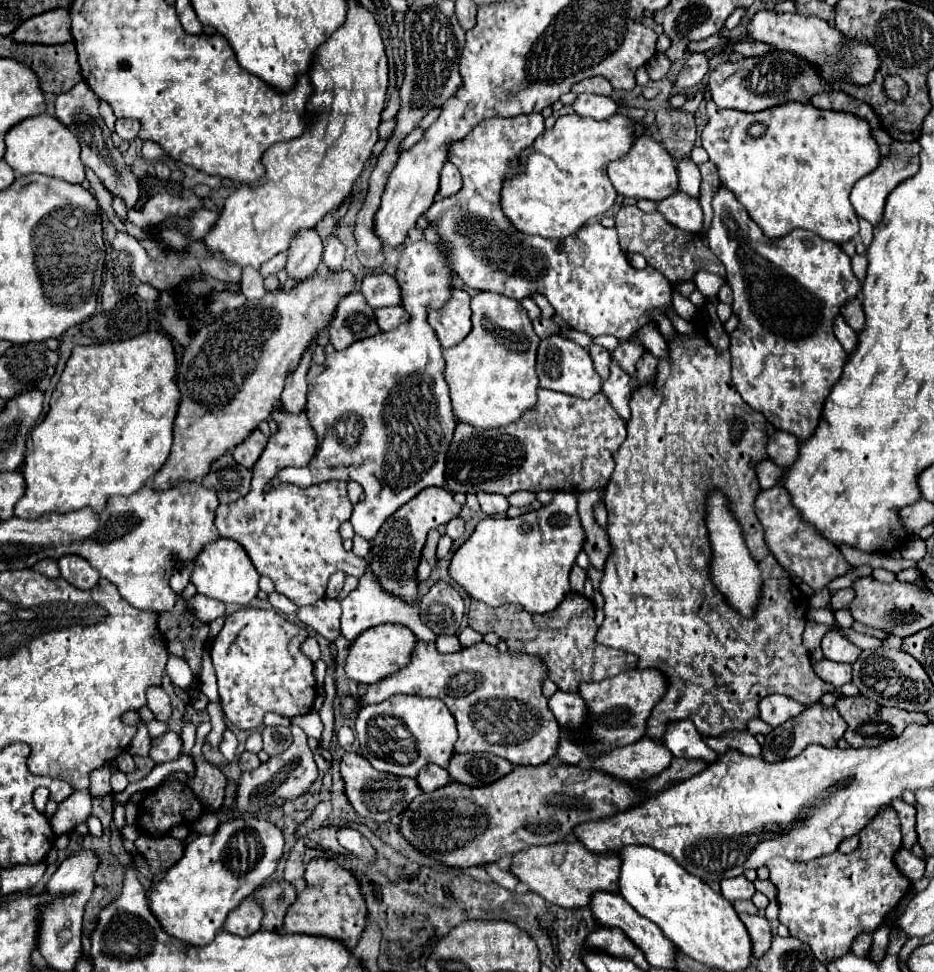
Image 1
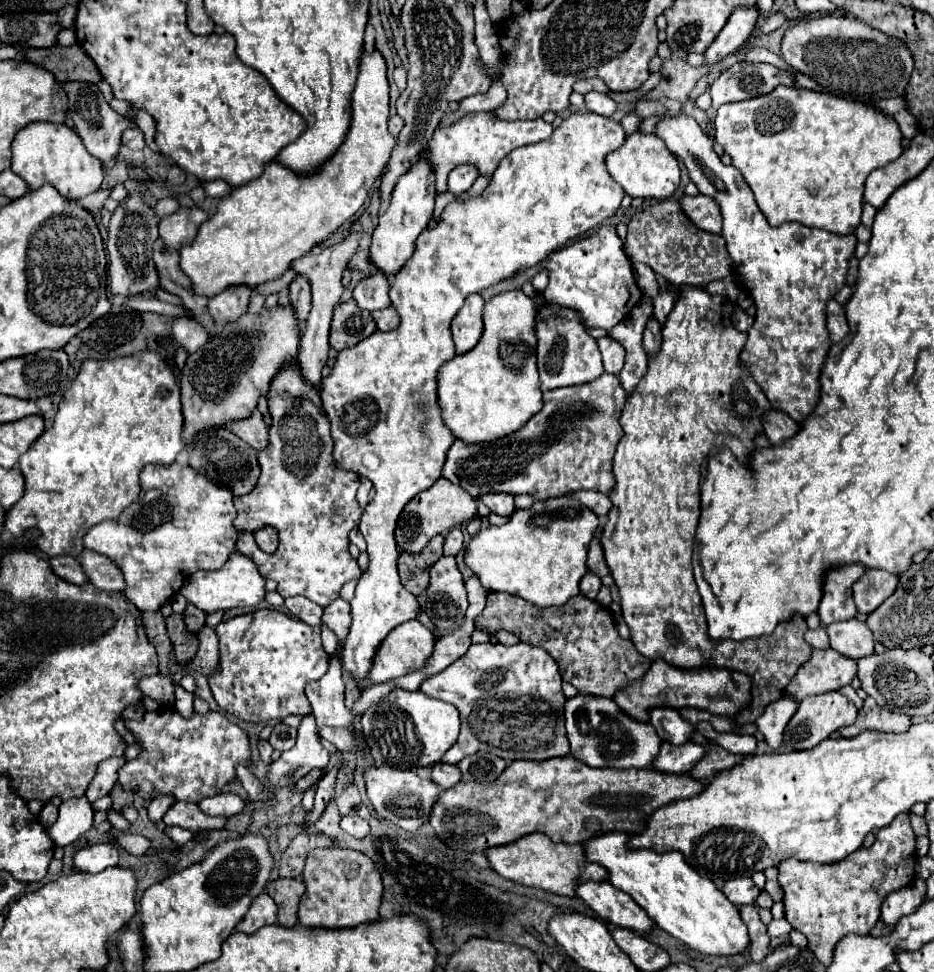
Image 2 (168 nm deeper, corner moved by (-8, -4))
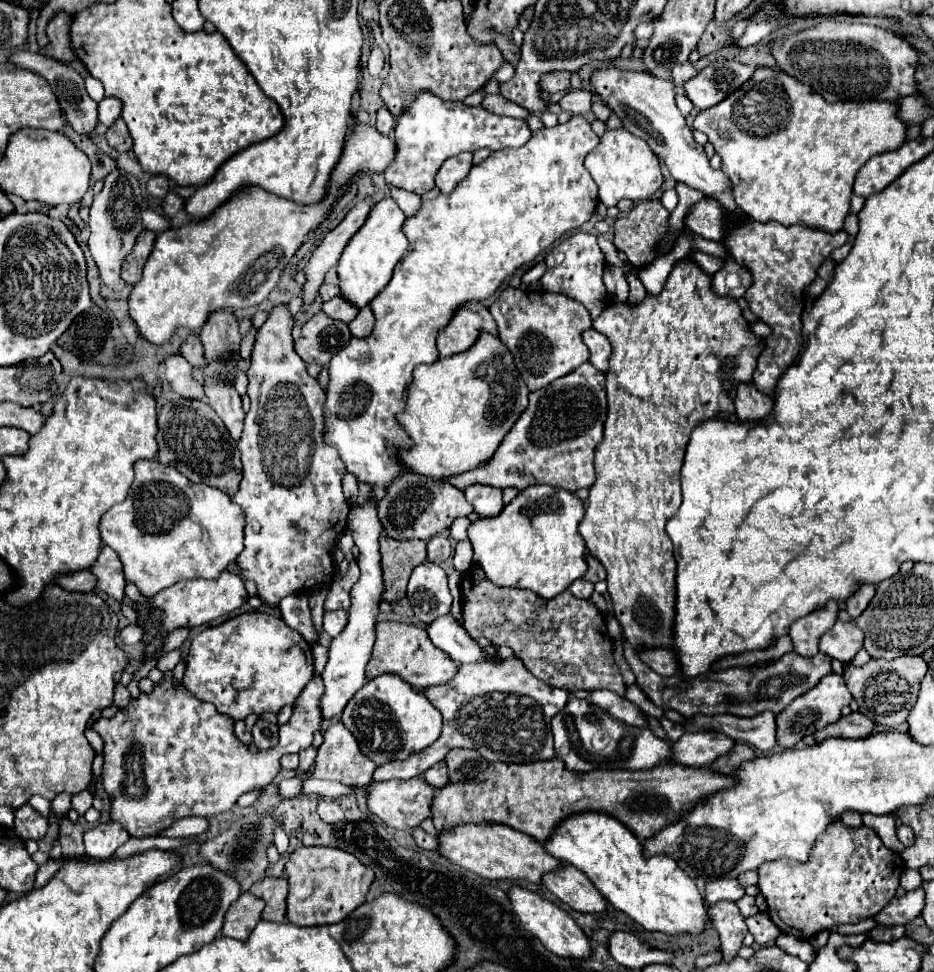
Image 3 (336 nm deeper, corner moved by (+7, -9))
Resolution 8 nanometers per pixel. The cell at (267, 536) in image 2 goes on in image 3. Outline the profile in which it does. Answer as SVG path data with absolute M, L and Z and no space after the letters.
M138 460L134 464L134 472L136 472L136 478L132 482L132 488L126 496L124 502L120 504L114 504L100 520L100 534L102 534L102 544L114 548L124 564L124 574L126 574L126 580L128 582L134 582L138 586L138 590L144 594L144 596L154 596L158 594L160 590L168 588L168 586L174 586L176 582L182 582L182 580L194 580L194 578L218 578L238 556L240 552L244 550L244 512L240 510L240 506L236 506L228 494L224 494L222 490L216 490L214 486L204 486L204 484L194 484L190 482L188 478L184 478L184 474L180 474L176 468L172 466L164 466L160 464L158 460Z

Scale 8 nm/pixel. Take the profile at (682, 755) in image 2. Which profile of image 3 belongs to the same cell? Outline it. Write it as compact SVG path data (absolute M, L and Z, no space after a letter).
M696 732L684 734L678 742L674 742L674 760L684 766L710 766L720 754L732 750L734 740L726 734L718 732Z

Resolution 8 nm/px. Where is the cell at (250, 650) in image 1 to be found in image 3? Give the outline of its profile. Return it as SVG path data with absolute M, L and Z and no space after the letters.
M246 612L234 616L218 626L204 628L190 646L186 658L184 686L200 700L212 702L220 714L226 714L234 720L244 720L248 714L278 712L284 704L294 704L298 694L314 676L312 666L312 646L286 622L274 614L266 612Z

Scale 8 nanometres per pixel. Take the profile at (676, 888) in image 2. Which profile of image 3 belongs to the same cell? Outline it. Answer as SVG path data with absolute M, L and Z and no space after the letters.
M572 814L544 844L548 854L582 870L596 890L646 930L698 934L710 922L696 882L666 854L646 858L638 838L608 814Z

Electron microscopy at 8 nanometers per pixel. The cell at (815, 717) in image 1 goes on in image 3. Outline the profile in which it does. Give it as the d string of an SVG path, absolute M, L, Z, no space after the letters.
M826 674L818 686L814 686L812 690L808 690L806 694L802 694L800 698L796 698L788 708L784 708L778 716L776 716L776 726L778 726L778 732L776 732L776 740L782 748L794 748L802 736L806 734L814 734L816 730L836 722L840 718L840 710L842 706L850 704L852 702L852 694L848 692L846 688L846 682L842 678L842 674Z

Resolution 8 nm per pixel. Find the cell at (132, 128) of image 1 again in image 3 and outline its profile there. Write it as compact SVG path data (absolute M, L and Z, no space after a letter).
M104 98L98 104L98 118L104 126L112 126L116 118L120 118L120 114L122 114L122 106L118 98Z

